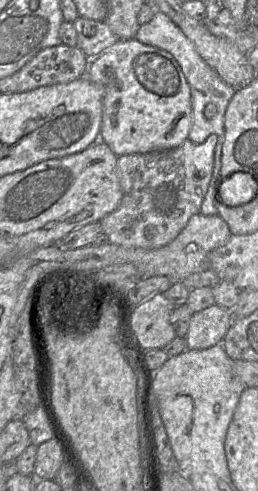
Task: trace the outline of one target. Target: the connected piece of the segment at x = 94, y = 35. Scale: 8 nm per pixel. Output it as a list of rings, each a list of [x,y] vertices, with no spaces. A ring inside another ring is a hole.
[[[78,17],[73,25],[77,31],[77,47],[90,59],[99,56],[119,39],[104,21]]]

